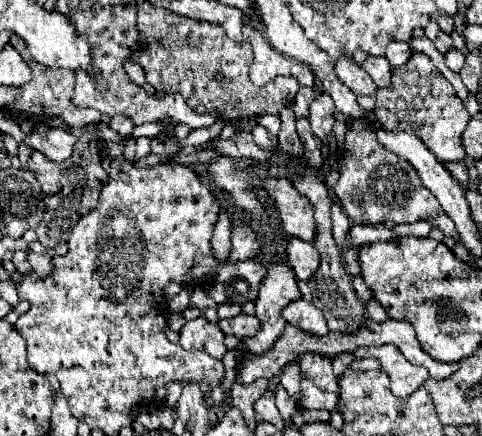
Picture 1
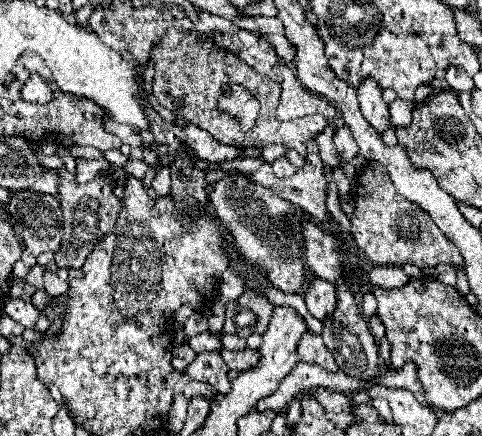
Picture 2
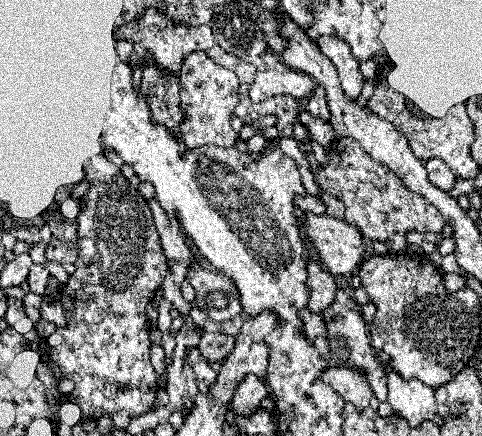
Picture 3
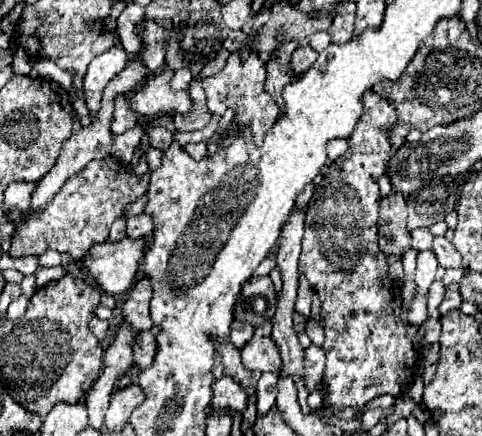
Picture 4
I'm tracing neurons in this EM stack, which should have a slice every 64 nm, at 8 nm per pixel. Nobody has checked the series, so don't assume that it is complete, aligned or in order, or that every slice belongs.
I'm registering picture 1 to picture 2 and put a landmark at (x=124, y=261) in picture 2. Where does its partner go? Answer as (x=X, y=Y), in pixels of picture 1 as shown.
(x=109, y=235)

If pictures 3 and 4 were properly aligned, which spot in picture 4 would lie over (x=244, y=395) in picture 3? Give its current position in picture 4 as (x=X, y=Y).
(x=233, y=402)

